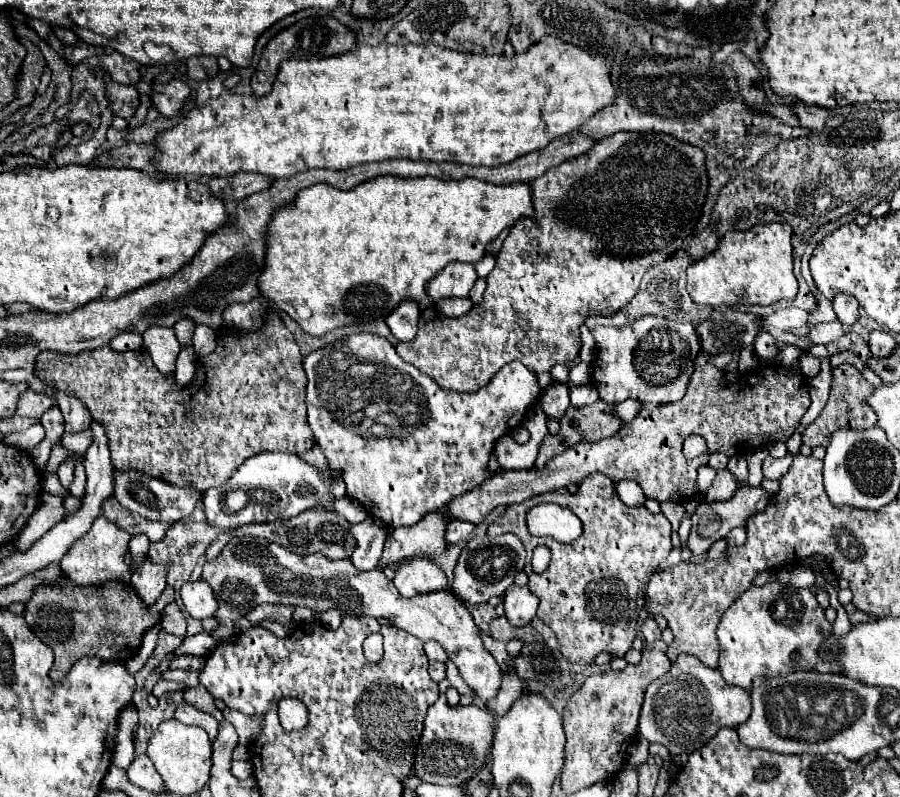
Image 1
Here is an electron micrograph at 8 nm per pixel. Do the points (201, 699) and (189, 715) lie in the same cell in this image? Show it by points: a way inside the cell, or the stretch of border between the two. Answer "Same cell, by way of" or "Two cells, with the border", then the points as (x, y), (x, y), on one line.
Two cells, with the border (184, 701), (195, 706), (198, 710), (202, 710), (202, 712), (211, 714), (219, 721)

